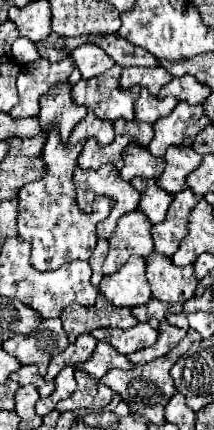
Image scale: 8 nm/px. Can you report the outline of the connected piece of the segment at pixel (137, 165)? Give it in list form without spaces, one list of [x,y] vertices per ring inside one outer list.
[[[130,142],[126,150],[122,152],[124,168],[120,170],[124,180],[132,180],[136,176],[142,178],[158,178],[164,170],[164,160],[158,160],[156,156],[150,156],[148,148],[138,148],[138,144]]]

